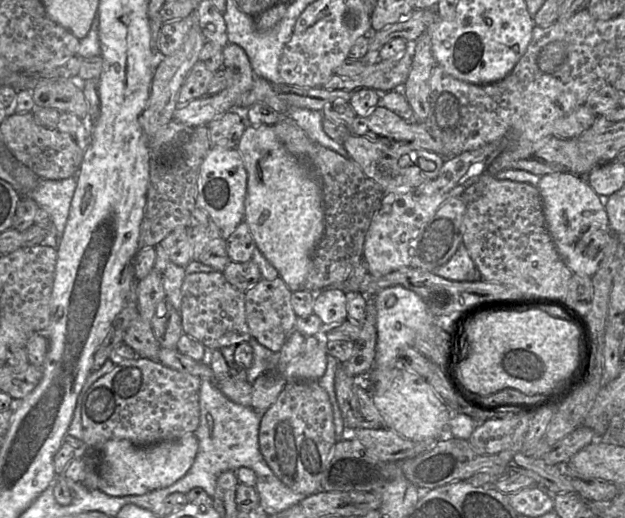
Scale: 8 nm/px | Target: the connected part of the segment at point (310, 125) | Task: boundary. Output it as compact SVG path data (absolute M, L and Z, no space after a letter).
M290 107L286 114L297 123L313 142L331 149L345 158L350 158L350 154L344 146L324 132L322 127L323 114L321 111Z

